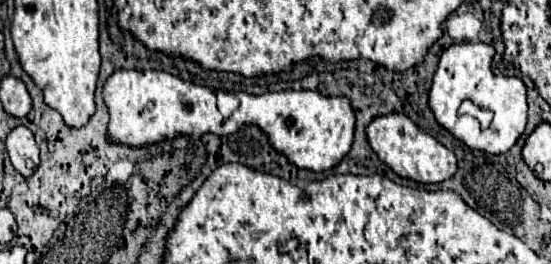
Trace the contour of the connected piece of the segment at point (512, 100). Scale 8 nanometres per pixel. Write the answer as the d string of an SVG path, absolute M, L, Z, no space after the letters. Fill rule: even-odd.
M460 42L446 48L440 56L438 68L430 86L430 108L440 126L452 132L458 140L462 140L468 148L482 150L488 154L504 154L508 152L520 134L526 128L526 86L516 76L502 76L492 72L494 46L482 42ZM462 100L472 100L476 106L494 112L494 120L486 130L480 130L476 118L460 118L458 108Z

